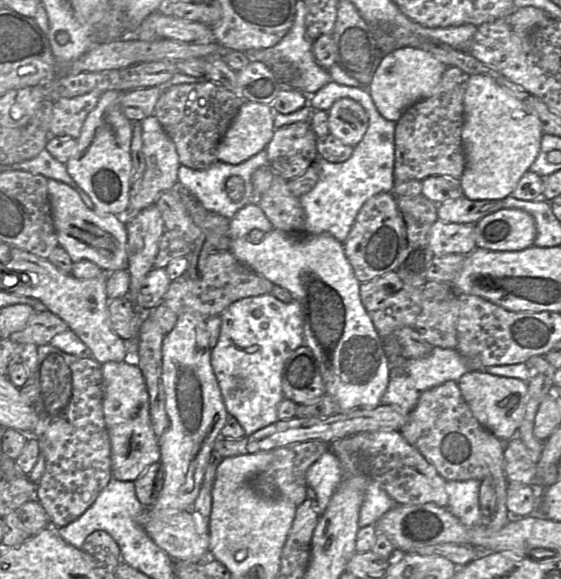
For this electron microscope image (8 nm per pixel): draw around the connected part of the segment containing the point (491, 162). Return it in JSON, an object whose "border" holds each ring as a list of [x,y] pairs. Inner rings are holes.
{"border":[[[483,75],[469,76],[464,95],[464,123],[461,131],[465,169],[459,180],[464,196],[472,200],[503,199],[511,196],[518,181],[539,154],[543,133],[537,115],[497,81]]]}

